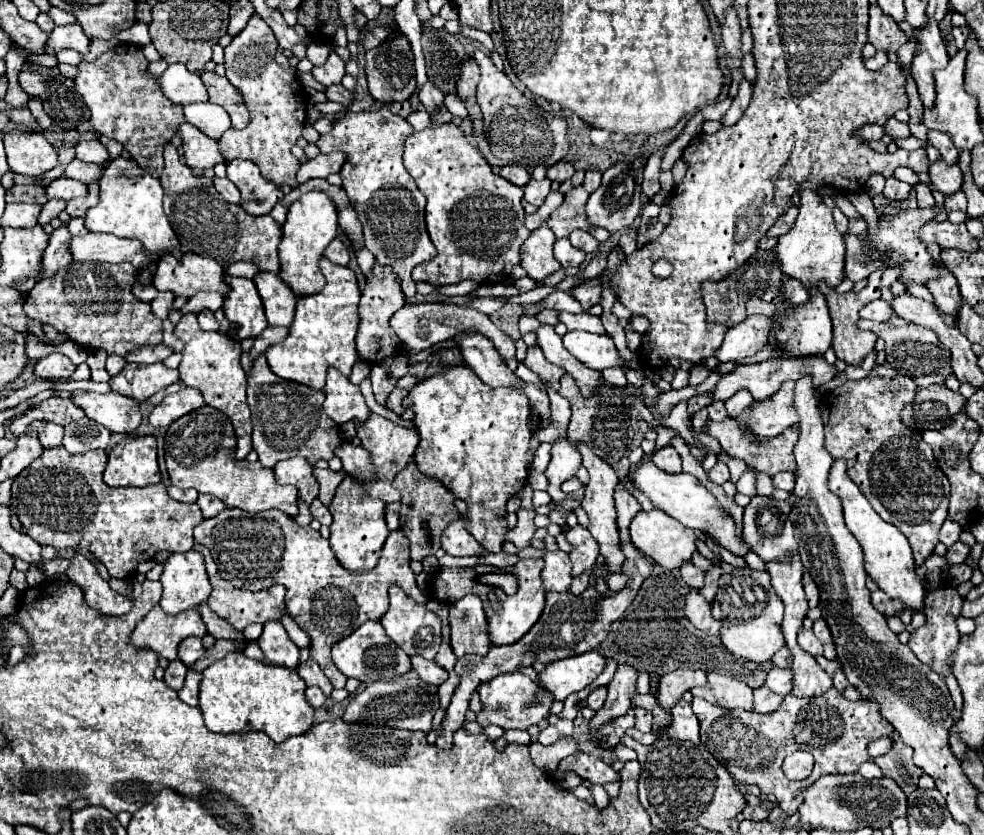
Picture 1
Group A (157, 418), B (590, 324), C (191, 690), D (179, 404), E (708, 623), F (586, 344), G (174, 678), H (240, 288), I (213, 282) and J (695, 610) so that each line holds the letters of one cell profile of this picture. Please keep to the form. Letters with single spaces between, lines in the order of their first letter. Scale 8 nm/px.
A D
B
C
E J
F
G
H
I

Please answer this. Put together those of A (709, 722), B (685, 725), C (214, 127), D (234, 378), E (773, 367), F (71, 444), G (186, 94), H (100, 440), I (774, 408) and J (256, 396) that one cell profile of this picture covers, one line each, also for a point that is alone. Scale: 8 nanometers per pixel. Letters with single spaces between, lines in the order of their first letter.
A
B
C
D
E
F H
G
I
J

